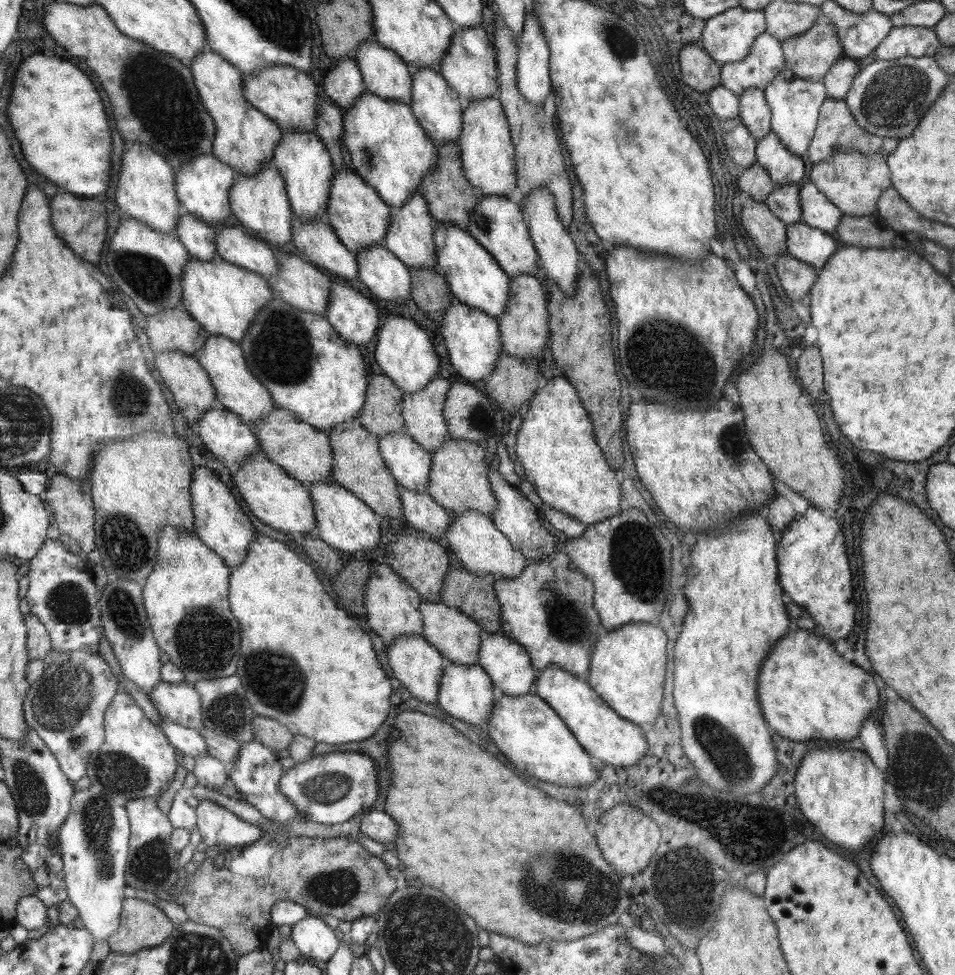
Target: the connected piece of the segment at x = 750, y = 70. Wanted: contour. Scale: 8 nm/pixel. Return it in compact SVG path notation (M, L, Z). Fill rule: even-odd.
M763 32L755 39L745 59L721 65L721 85L737 96L751 87L764 91L784 68L781 42Z

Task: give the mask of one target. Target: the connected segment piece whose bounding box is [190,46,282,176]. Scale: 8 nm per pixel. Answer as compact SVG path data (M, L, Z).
M205 46L191 63L191 76L198 89L203 108L210 113L215 124L214 146L210 154L222 164L229 165L236 174L255 175L265 163L274 158L275 145L281 139L281 129L243 96L243 76L230 61Z

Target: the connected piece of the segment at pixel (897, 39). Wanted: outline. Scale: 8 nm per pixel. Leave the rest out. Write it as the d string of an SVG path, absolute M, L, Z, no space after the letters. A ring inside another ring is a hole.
M893 27L893 30L875 47L877 59L893 60L903 56L919 58L934 56L939 42L933 29L921 27Z

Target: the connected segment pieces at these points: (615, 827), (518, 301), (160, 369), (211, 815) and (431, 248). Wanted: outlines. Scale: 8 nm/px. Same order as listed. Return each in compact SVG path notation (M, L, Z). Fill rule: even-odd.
M617 804L599 816L595 825L595 840L598 840L606 864L611 864L615 872L639 874L654 856L660 840L660 830L653 819L635 810L631 804Z
M521 273L510 277L510 294L503 315L499 315L499 334L502 337L503 352L515 359L541 356L541 348L549 344L547 340L547 308L545 292L537 282L537 275Z
M167 351L155 354L153 362L155 363L155 370L159 373L165 387L173 395L173 401L175 401L179 413L189 424L195 424L197 417L216 404L214 387L210 384L205 369L198 364L198 360L192 355L179 351Z
M199 800L195 816L200 841L207 848L245 847L255 843L264 834L260 827L243 822L211 800Z
M411 193L407 202L398 209L391 208L387 234L379 241L379 245L394 253L409 269L435 269L437 249L434 244L435 221L430 215L429 205L421 193Z

